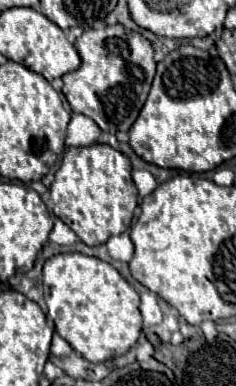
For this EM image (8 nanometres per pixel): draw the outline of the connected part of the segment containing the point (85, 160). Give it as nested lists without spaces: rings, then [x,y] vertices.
[[[110,145],[68,147],[60,169],[50,187],[54,215],[64,221],[86,245],[106,243],[110,235],[124,233],[130,227],[138,205],[138,191],[132,183],[132,163]]]

